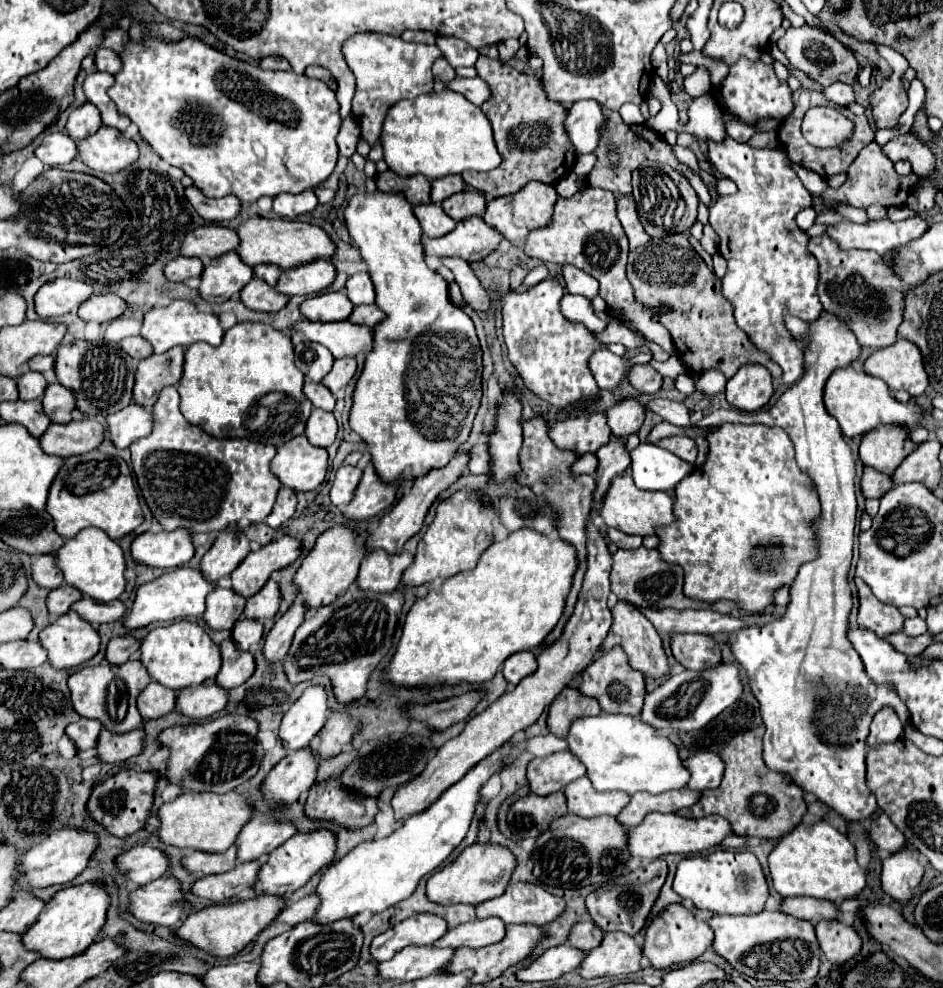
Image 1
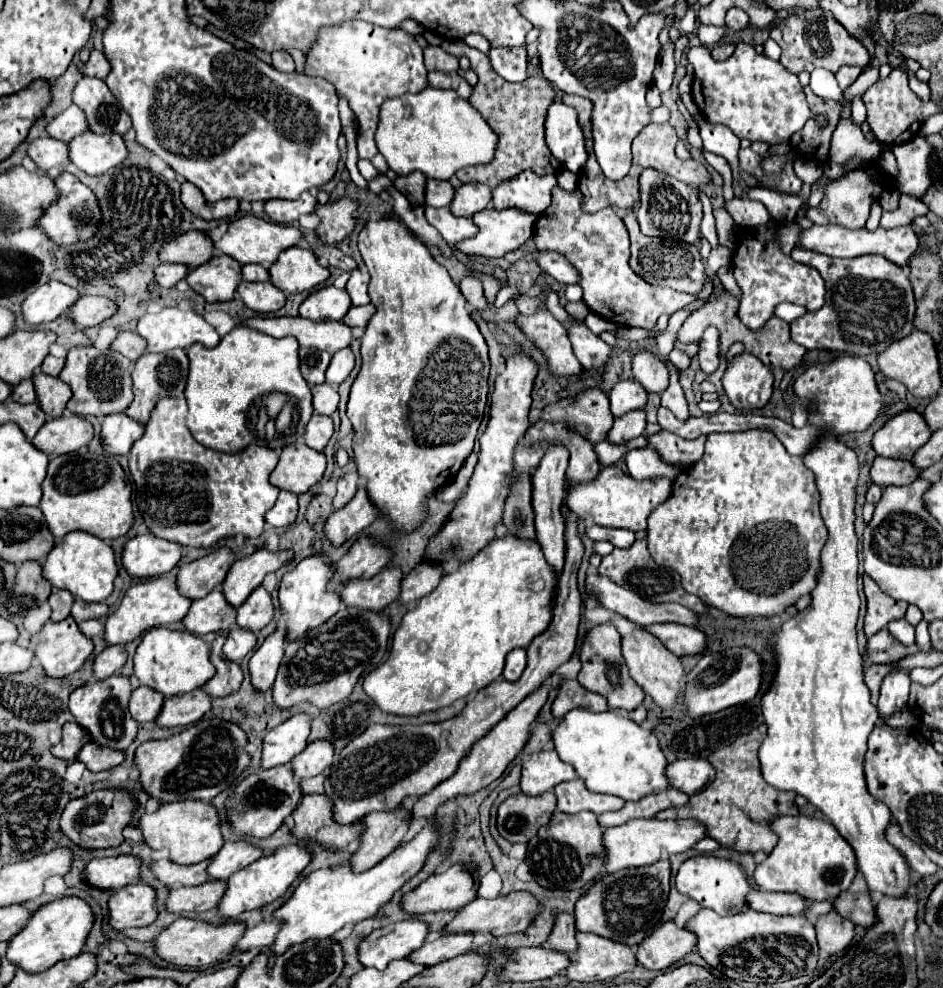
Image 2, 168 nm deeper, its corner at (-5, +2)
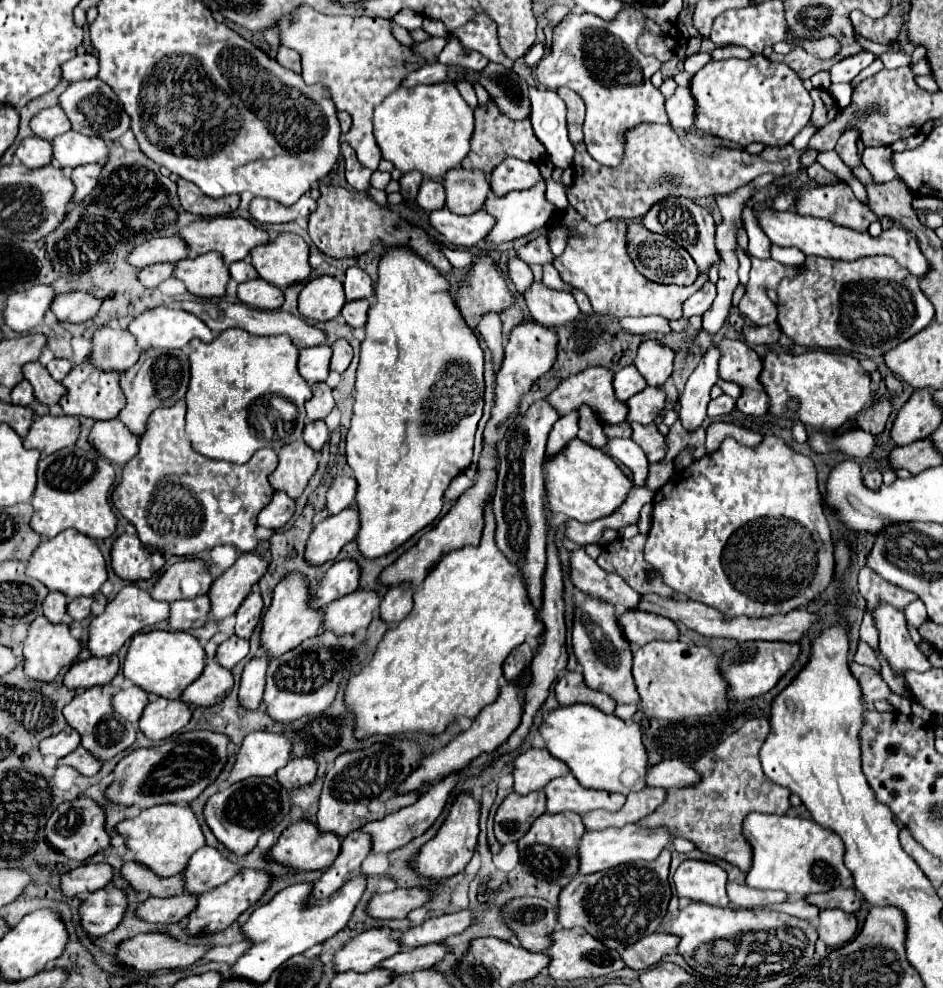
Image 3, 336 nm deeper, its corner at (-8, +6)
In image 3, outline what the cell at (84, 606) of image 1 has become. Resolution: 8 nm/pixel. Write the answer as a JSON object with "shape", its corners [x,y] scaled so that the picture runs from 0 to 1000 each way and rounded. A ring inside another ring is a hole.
{"shape":[[[87,603],[87,605],[81,605],[72,611],[72,621],[78,626],[78,628],[89,628],[95,623],[95,613],[100,611],[100,605],[98,603]]]}

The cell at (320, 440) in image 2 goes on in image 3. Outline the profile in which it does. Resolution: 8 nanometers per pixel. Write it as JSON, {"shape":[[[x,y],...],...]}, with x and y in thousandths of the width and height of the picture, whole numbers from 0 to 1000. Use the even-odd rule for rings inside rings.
{"shape":[[[335,425],[335,427],[327,427],[322,433],[322,445],[333,453],[333,455],[341,455],[341,451],[348,447],[350,443],[350,435],[346,431],[344,425]]]}

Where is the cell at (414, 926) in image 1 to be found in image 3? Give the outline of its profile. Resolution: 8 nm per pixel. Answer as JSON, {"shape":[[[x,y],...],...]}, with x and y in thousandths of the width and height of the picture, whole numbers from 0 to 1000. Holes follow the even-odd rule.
{"shape":[[[392,939],[371,951],[371,955],[354,968],[354,974],[358,984],[390,984],[424,962],[426,955],[414,939]]]}

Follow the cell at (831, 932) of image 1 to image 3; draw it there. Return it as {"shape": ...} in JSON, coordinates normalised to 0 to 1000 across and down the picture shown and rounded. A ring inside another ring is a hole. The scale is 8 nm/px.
{"shape":[[[872,921],[867,927],[867,949],[876,953],[876,957],[887,960],[901,953],[908,945],[908,927],[891,921]]]}

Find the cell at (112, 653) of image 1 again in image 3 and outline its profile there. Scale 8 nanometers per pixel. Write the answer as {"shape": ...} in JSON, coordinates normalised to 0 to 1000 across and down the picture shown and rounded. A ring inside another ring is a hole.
{"shape":[[[119,662],[119,664],[106,664],[106,666],[93,666],[89,670],[81,670],[72,682],[68,684],[68,692],[72,696],[81,696],[81,698],[91,698],[95,694],[102,694],[102,692],[115,692],[123,680],[127,676],[127,668],[125,668],[125,662]]]}

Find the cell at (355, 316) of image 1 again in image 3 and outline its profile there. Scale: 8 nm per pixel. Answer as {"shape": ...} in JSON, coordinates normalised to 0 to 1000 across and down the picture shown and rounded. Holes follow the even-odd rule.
{"shape":[[[375,304],[375,306],[367,306],[367,312],[363,314],[363,320],[367,324],[369,330],[380,332],[388,328],[388,318],[390,318],[390,304]]]}

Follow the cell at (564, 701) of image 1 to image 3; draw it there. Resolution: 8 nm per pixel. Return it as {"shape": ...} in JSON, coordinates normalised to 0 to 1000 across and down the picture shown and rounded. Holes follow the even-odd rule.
{"shape":[[[600,680],[590,690],[590,709],[594,715],[607,715],[607,713],[628,713],[634,719],[649,723],[653,717],[653,711],[641,702],[624,696],[617,688],[617,680]]]}

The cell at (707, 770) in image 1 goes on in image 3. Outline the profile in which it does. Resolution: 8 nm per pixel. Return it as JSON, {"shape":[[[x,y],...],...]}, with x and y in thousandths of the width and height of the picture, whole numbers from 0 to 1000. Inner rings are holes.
{"shape":[[[702,769],[687,779],[687,796],[730,798],[742,789],[742,783],[725,769]]]}

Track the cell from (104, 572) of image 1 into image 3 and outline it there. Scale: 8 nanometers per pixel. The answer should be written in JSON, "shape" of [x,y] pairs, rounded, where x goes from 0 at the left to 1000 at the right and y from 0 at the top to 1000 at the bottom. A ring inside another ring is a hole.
{"shape":[[[74,534],[57,545],[49,545],[42,555],[38,555],[34,567],[30,567],[30,583],[42,587],[51,597],[62,597],[76,607],[106,599],[108,591],[115,587],[115,577],[102,547]]]}

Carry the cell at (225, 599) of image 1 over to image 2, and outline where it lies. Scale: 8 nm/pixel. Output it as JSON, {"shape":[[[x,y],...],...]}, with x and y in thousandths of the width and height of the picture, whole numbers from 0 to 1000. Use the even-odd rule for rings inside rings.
{"shape":[[[234,597],[222,599],[213,607],[205,607],[200,619],[192,628],[203,642],[234,640],[249,634],[249,615],[243,615]]]}

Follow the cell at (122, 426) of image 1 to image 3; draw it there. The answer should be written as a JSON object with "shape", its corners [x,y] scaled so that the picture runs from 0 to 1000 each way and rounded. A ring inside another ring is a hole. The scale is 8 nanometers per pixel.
{"shape":[[[125,423],[102,427],[95,437],[95,447],[108,462],[123,470],[134,470],[146,457],[146,441]]]}

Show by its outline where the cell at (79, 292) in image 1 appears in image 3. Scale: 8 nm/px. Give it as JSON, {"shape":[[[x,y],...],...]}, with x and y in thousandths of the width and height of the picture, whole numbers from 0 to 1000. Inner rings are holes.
{"shape":[[[34,289],[32,294],[15,296],[8,300],[2,314],[6,328],[17,336],[30,336],[47,324],[47,318],[53,314],[59,302],[57,291],[53,289]]]}

